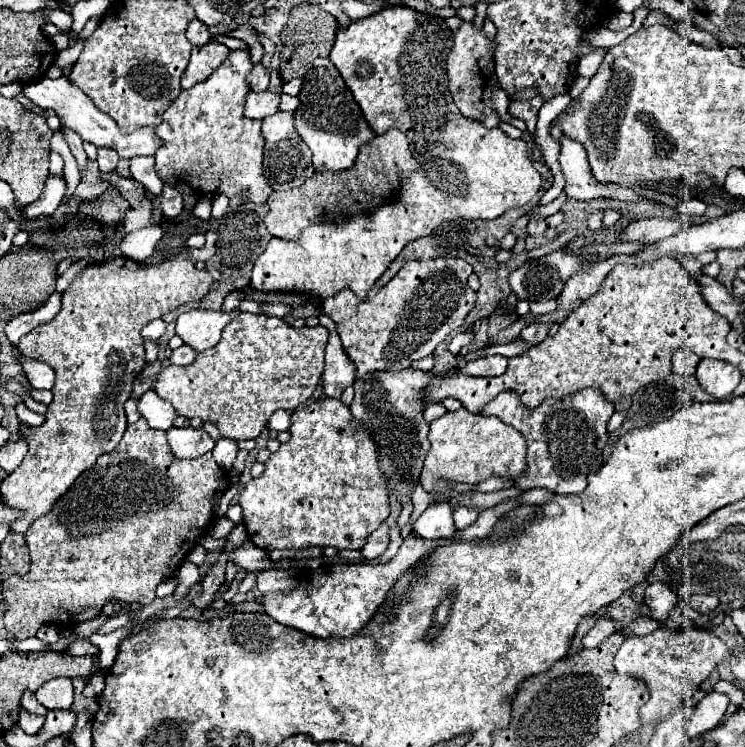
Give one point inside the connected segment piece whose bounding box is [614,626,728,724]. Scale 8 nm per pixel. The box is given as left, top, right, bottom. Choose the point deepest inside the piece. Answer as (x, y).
(673, 664)

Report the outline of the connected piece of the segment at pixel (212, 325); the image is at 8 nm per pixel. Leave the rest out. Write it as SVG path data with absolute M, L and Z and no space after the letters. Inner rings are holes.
M192 308L178 316L176 334L196 352L204 352L220 340L220 332L238 312L238 308L234 308L232 312Z

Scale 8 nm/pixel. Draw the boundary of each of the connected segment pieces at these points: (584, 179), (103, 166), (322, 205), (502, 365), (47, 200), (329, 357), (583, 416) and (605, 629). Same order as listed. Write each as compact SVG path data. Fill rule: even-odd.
M562 136L562 142L560 142L560 166L562 166L562 174L566 178L564 192L568 194L568 198L576 198L576 200L613 198L634 203L643 199L631 188L602 184L598 180L594 180L584 146L566 136Z
M98 148L98 166L100 172L114 172L116 164L118 164L118 154L110 148Z
M392 128L382 136L376 136L364 148L360 148L356 164L348 170L340 172L316 172L310 180L306 180L300 188L290 188L284 192L272 192L268 198L270 212L266 214L266 228L272 236L278 238L298 238L300 230L310 224L330 222L336 220L340 214L364 212L366 208L372 210L382 200L392 200L398 190L398 176L416 170L418 164L410 154L410 144L406 136ZM384 196L384 198L378 198Z
M486 356L486 358L472 360L464 368L460 368L460 372L466 372L470 376L502 376L506 368L508 368L508 358L504 358L504 356Z
M48 176L46 190L42 192L40 200L36 200L36 202L32 202L32 204L28 204L20 210L22 220L34 220L42 214L44 216L54 214L54 210L58 208L64 192L66 192L66 182L62 180L62 176Z
M320 314L318 318L320 324L330 330L330 340L326 344L326 366L322 374L324 392L330 398L340 398L340 394L354 384L356 368L352 368L352 360L344 356L344 348L336 334L336 324L326 314Z
M584 388L584 392L568 394L564 400L544 400L544 404L530 410L520 404L516 392L500 392L480 414L500 418L526 438L528 468L516 478L516 488L546 488L554 494L580 494L586 488L586 478L602 466L602 450L608 438L606 424L614 414L614 404L604 400L600 388Z
M598 618L596 620L596 626L582 638L582 644L584 648L594 648L596 644L600 644L604 638L608 638L612 632L616 632L616 624L608 618Z

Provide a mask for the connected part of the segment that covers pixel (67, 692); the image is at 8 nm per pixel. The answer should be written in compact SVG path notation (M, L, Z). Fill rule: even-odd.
M54 678L36 690L36 698L48 710L56 710L56 708L68 710L74 698L72 682L68 678Z

